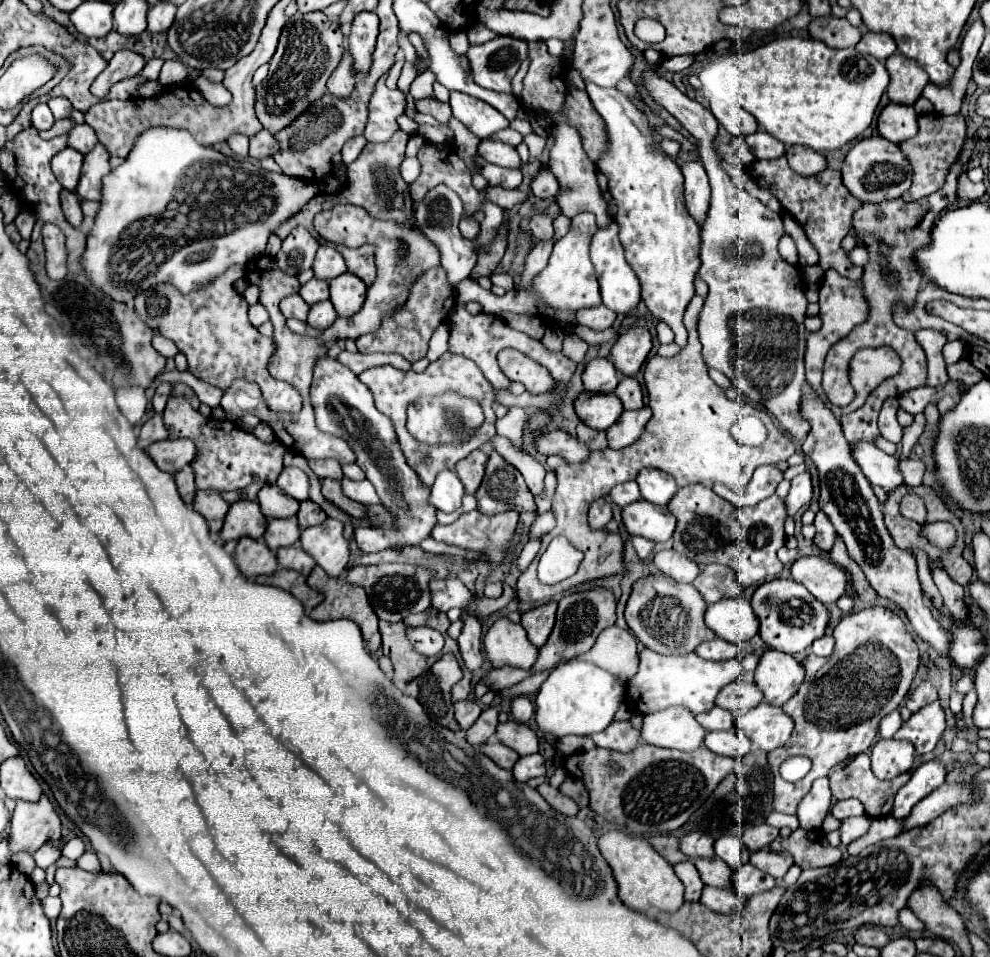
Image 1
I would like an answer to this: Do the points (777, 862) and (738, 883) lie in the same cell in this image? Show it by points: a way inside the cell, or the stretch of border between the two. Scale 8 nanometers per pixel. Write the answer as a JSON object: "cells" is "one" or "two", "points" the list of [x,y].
{"cells":"two","points":[[750,862],[755,867],[757,867],[757,869],[760,869],[761,871],[764,871],[765,873],[772,875],[778,882]]}

